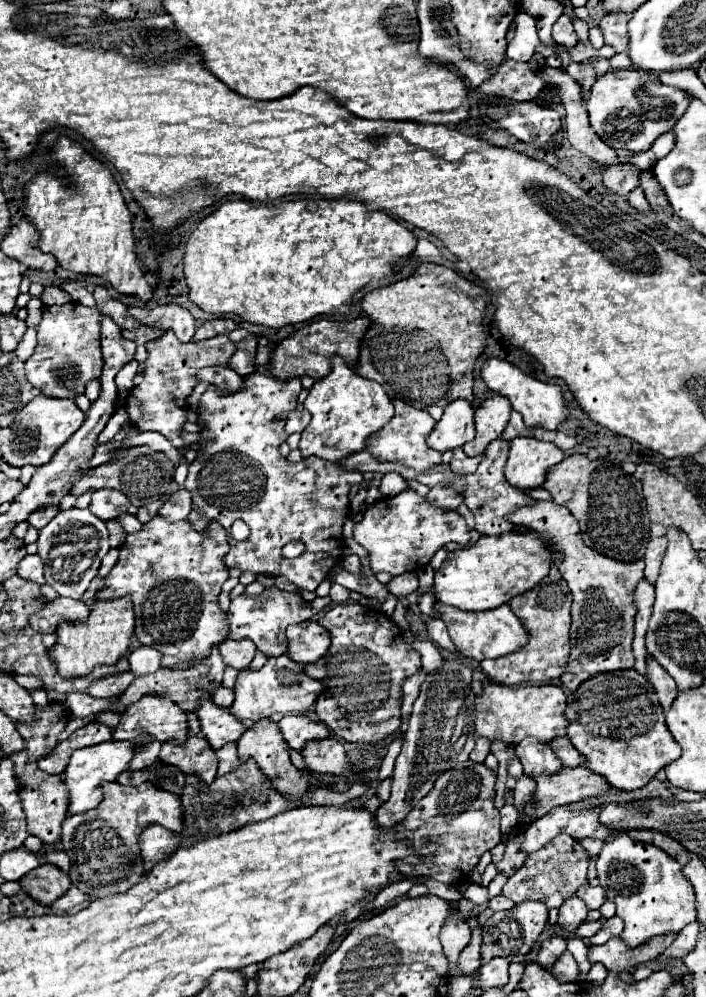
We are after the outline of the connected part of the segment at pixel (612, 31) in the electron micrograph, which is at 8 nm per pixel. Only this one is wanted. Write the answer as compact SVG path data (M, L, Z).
M606 14L598 24L604 34L604 44L612 46L616 52L626 52L628 48L628 34L626 34L628 20L630 14Z

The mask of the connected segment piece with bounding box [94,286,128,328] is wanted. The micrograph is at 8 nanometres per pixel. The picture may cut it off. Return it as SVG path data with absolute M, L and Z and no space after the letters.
M96 286L94 288L94 298L96 298L96 306L102 314L108 314L120 328L124 328L124 320L128 316L128 306L122 304L120 300L112 298L106 286Z

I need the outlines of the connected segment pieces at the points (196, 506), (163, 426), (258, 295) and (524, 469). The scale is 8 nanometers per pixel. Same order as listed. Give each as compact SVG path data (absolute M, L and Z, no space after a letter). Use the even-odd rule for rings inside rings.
M250 374L244 376L242 390L224 394L214 384L200 398L198 406L198 424L200 424L200 442L198 442L198 458L190 464L184 488L192 494L192 510L190 522L196 530L202 530L210 520L220 522L226 530L230 530L234 520L244 520L250 528L250 536L246 542L230 542L230 552L226 554L226 566L238 568L242 572L252 574L270 574L284 576L292 584L302 590L314 592L318 584L326 578L332 564L340 562L342 544L342 524L348 516L348 492L352 486L360 484L364 476L356 470L342 470L337 463L332 463L316 456L303 458L300 462L288 462L280 456L278 446L288 438L284 432L284 422L288 412L296 408L296 398L302 390L300 378L276 380L266 374ZM290 540L302 540L306 550L300 558L288 560L282 556L284 544Z
M166 330L154 342L146 342L148 360L144 370L144 380L132 388L132 396L126 402L132 424L140 430L154 430L164 434L168 440L180 436L182 424L186 422L186 396L196 386L196 372L204 366L226 366L236 346L226 334L218 334L200 342L180 342L172 330Z
M245 198L242 200L234 200L234 202L224 202L218 210L214 210L210 216L206 216L204 220L200 220L198 228L194 230L194 234L188 238L186 242L186 254L184 254L184 276L190 288L190 300L196 302L204 312L212 312L212 314L238 314L244 320L252 322L252 324L262 324L262 326L270 326L270 328L282 328L286 324L298 324L298 322L308 322L320 314L346 314L350 308L348 304L352 302L354 292L358 292L362 286L366 286L370 282L370 278L384 278L390 276L392 272L392 264L398 262L400 258L406 258L408 254L412 254L412 250L416 248L416 236L404 228L400 222L396 222L394 218L390 218L384 212L370 212L370 210L356 210L354 202L350 200L332 200L332 204L328 204L328 230L318 228L318 224L314 224L314 220L318 220L320 214L320 206L315 204L315 200L300 199L294 202L294 212L304 214L308 210L312 210L312 234L306 230L308 224L304 226L304 222L308 222L306 218L288 218L288 222L282 222L282 214L278 214L278 206L282 204L290 204L291 201L273 201L270 203L254 202Z
M514 438L510 442L510 454L506 462L506 480L520 490L538 488L546 480L546 470L564 458L566 454L552 442Z

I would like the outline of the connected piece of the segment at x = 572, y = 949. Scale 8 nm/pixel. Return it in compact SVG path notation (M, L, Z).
M573 938L567 941L567 950L574 956L574 960L578 962L578 968L582 972L580 980L586 980L586 974L590 970L590 960L588 960L588 946L584 944L582 939Z

